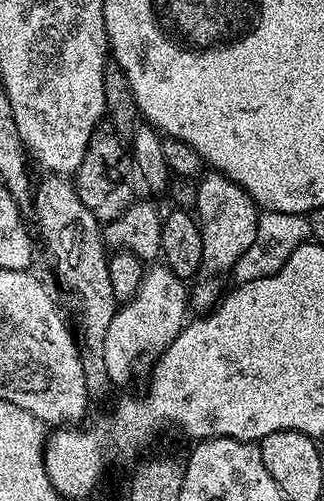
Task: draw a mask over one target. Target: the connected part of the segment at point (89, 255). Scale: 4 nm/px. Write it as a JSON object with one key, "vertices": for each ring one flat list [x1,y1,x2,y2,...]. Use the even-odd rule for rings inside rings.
{"vertices":[[43,177,47,179,38,180,37,186,33,191,33,212,35,211,35,223,39,226,39,235,43,238,43,247,47,250,47,259,51,262,51,267,55,270,55,275,59,278,59,283,67,291,72,291,75,294,75,307,79,310,79,331,77,327,77,342,79,344,79,359,83,363,83,372,85,373,85,381,87,382,88,392,92,396,103,395,109,388,109,380,107,377,107,370,105,369,105,333,109,333,109,321,113,321,117,310,117,300,113,293,113,281,109,281,109,265,107,264,109,255,106,248,103,246,103,233,101,230,100,220,95,218,95,215,88,207,84,205,79,196,79,192,75,190,74,186,66,178,63,177]]}

